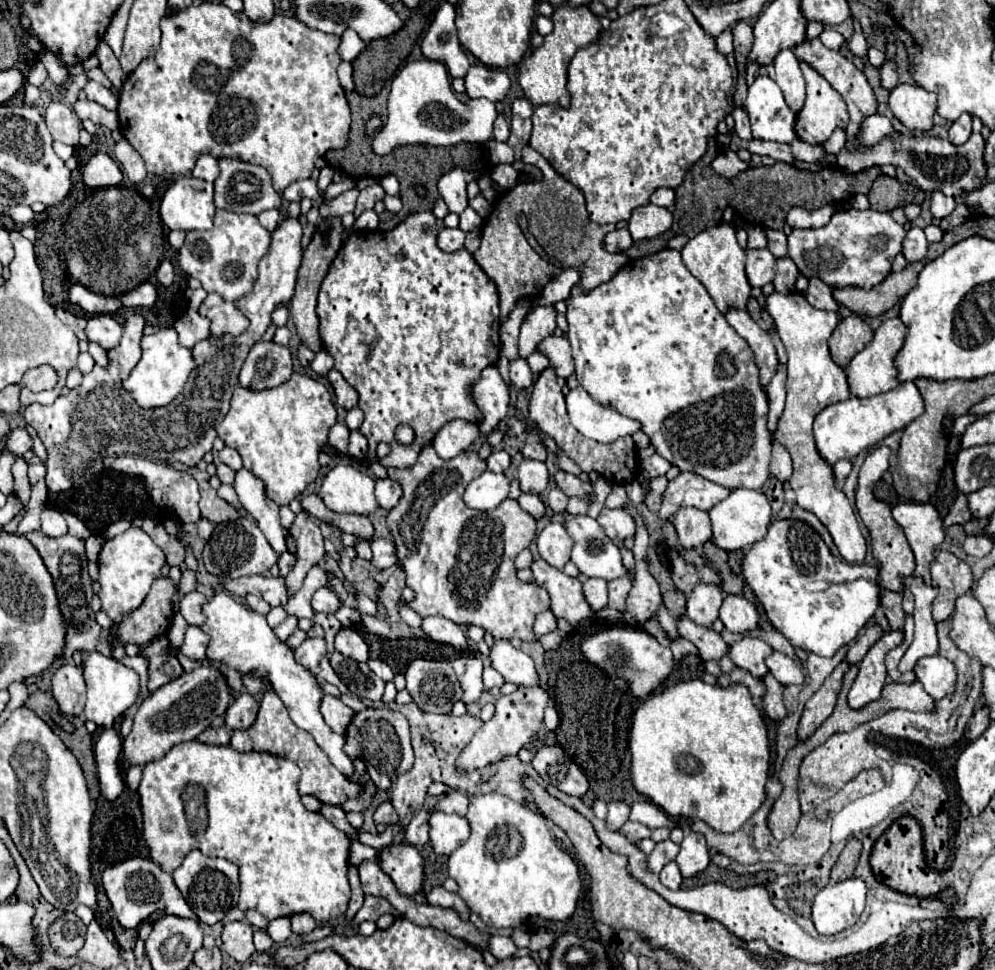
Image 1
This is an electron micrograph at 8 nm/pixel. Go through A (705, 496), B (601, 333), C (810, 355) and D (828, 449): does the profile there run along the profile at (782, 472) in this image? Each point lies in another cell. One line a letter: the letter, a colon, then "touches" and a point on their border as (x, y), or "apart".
A: apart
B: touches (771, 458)
C: touches (789, 453)
D: apart

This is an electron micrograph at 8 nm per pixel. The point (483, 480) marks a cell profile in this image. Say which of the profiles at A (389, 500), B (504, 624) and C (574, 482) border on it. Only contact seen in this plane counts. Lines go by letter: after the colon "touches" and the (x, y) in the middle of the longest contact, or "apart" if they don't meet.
A: apart
B: touches (475, 508)
C: apart

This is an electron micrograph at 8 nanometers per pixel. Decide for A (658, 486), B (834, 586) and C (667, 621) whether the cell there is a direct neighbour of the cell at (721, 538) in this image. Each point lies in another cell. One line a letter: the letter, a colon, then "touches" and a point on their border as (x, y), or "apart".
A: apart
B: touches (763, 536)
C: apart

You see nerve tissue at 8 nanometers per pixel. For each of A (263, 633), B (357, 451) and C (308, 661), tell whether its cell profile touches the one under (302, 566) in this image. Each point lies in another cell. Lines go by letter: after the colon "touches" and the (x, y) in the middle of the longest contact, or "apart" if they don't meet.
A: apart
B: apart
C: apart

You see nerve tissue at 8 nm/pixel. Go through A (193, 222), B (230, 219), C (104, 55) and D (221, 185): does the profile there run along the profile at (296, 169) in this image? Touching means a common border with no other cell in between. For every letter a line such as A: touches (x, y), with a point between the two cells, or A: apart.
A: touches (182, 175)
B: apart
C: touches (123, 82)
D: touches (255, 164)

